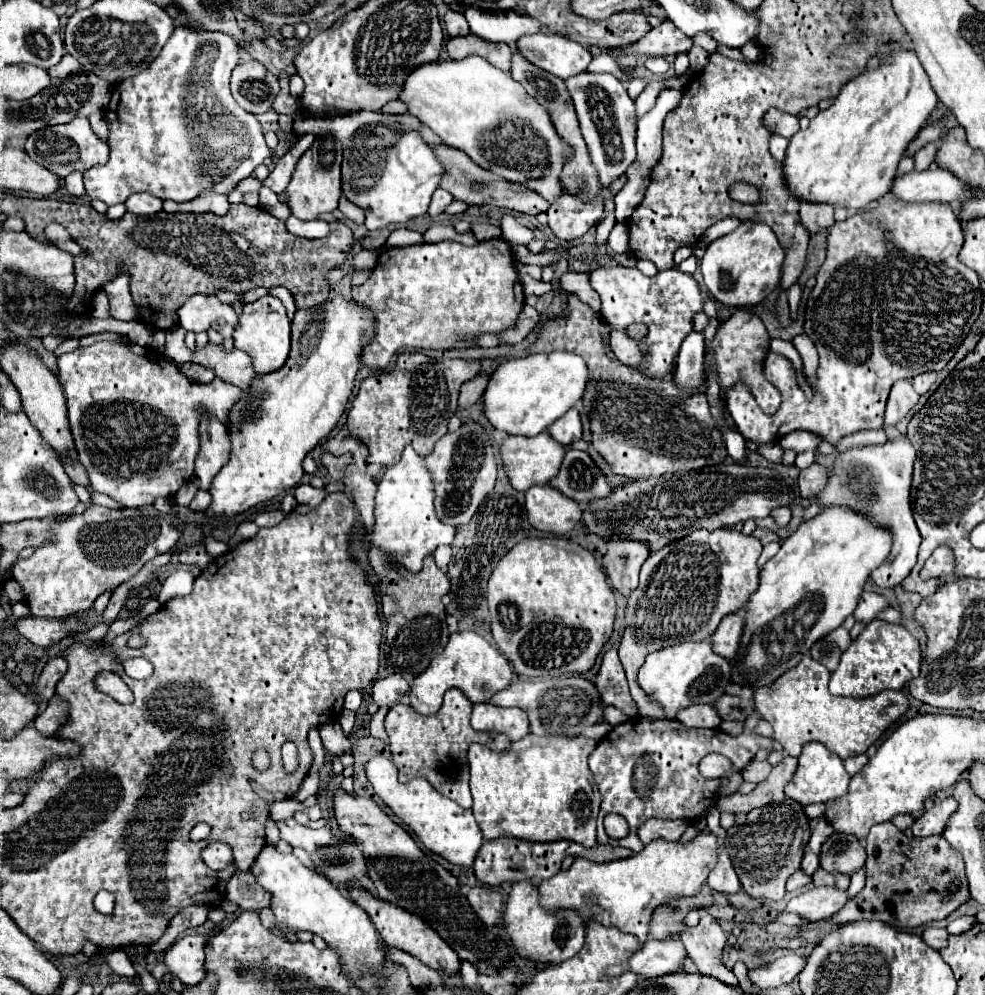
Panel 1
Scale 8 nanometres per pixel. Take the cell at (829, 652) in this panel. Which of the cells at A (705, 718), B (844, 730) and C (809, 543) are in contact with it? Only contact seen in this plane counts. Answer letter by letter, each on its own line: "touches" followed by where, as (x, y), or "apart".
A: apart
B: touches (819, 662)
C: touches (823, 637)

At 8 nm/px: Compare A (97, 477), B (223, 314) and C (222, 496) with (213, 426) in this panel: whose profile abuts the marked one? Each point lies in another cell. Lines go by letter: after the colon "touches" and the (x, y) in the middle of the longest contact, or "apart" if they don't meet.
A: touches (199, 436)
B: apart
C: touches (228, 456)

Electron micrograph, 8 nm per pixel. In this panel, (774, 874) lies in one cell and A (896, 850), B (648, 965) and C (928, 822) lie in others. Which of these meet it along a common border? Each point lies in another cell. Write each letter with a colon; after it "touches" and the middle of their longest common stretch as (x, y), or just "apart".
A: apart
B: apart
C: apart

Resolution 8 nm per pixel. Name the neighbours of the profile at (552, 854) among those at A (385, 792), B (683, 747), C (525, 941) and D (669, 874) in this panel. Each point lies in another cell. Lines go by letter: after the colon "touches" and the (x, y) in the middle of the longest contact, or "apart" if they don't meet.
A: touches (477, 853)
B: touches (617, 846)
C: touches (524, 880)
D: touches (603, 862)

